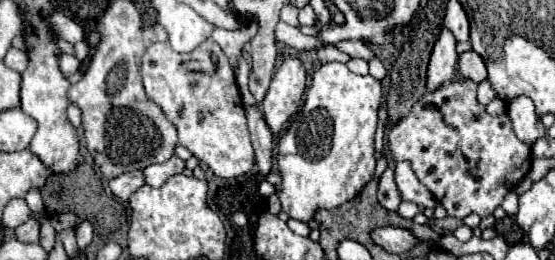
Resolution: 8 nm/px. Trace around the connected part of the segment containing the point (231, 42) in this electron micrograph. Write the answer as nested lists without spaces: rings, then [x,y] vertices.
[[[252,21],[243,30],[235,30],[235,32],[229,32],[222,28],[215,28],[211,34],[211,38],[215,42],[219,42],[219,46],[223,48],[223,52],[229,56],[231,60],[231,66],[235,68],[237,66],[237,56],[241,54],[241,48],[247,40],[251,40],[257,33],[258,24],[256,21]]]

